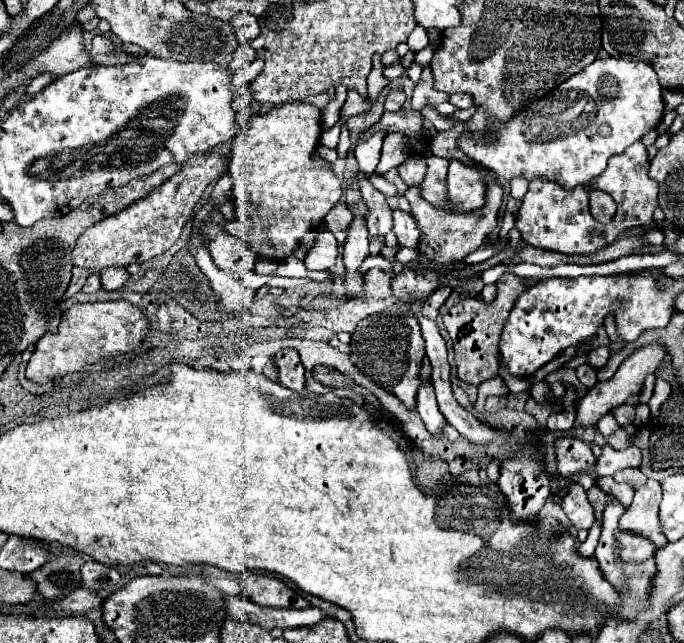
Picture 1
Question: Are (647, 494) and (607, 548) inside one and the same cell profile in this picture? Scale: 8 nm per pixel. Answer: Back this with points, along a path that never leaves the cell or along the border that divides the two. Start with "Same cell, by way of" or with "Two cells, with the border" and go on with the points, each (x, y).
Two cells, with the border (626, 507), (625, 513), (620, 519), (622, 529), (641, 533), (643, 536), (649, 537), (649, 540), (653, 541), (656, 549)

